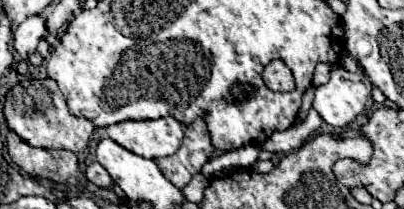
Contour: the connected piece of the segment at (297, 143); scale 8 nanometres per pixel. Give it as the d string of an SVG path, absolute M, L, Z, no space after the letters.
M309 109L305 121L301 125L293 125L291 129L287 129L287 133L273 133L265 143L263 143L263 149L267 151L273 151L273 153L279 153L279 151L285 151L285 153L291 153L295 149L299 149L305 139L315 131L319 129L319 125L323 123L323 119L319 117L319 113L315 109Z

